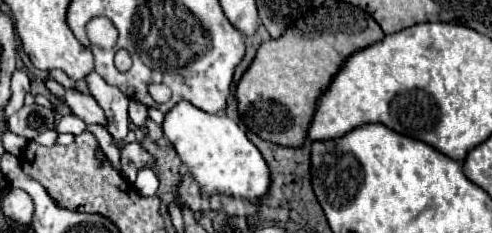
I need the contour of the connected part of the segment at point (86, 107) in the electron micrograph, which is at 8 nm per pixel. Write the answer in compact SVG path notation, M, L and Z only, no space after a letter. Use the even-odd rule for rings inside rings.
M47 80L47 88L51 90L51 94L61 96L69 104L71 112L75 116L79 116L85 124L101 124L107 128L105 112L101 110L101 106L91 96L83 96L77 90L67 90L67 88L59 86L55 80Z

